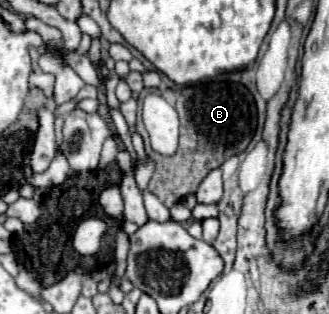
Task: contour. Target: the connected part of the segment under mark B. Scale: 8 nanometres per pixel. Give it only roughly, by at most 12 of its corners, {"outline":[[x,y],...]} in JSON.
{"outline":[[227,76],[157,90],[181,114],[173,156],[149,190],[171,208],[241,154],[257,128],[251,92]]}

